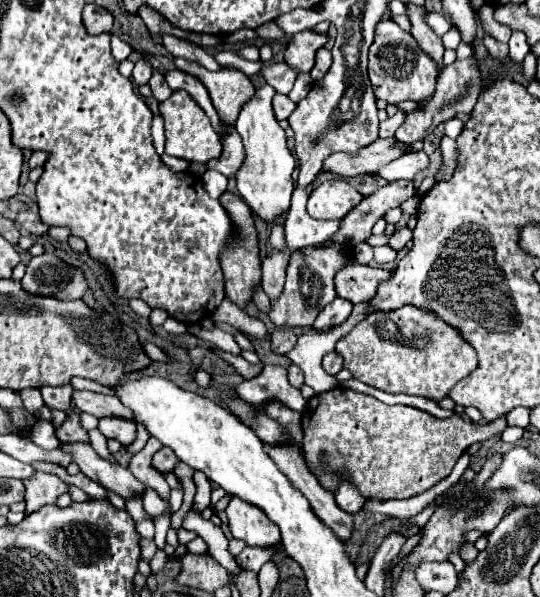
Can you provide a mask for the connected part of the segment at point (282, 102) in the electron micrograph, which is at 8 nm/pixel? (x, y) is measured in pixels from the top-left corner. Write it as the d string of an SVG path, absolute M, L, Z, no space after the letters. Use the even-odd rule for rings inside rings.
M276 94L272 104L274 104L274 114L278 120L286 120L296 108L296 104L292 100L288 100L288 96L284 96L284 94Z

